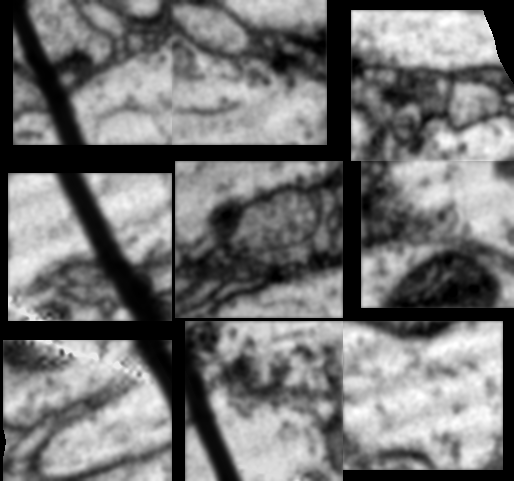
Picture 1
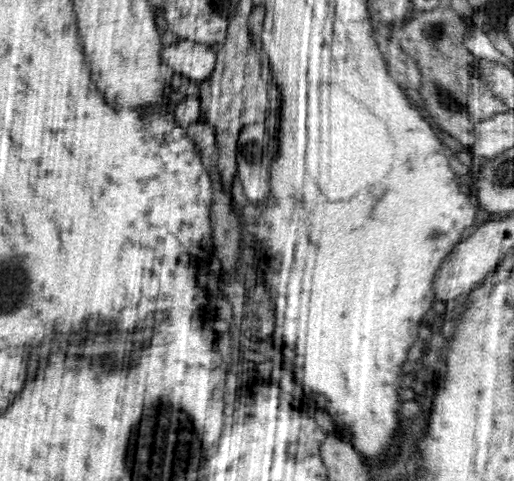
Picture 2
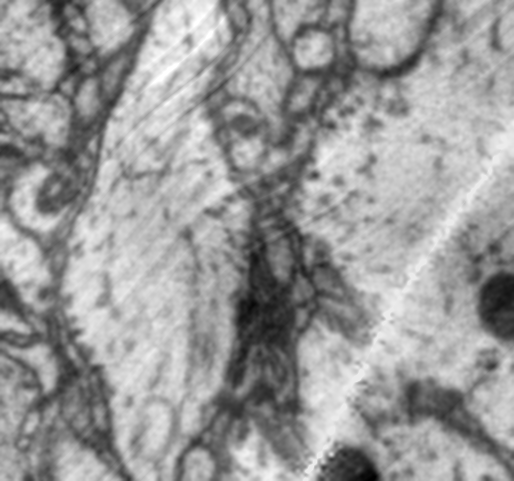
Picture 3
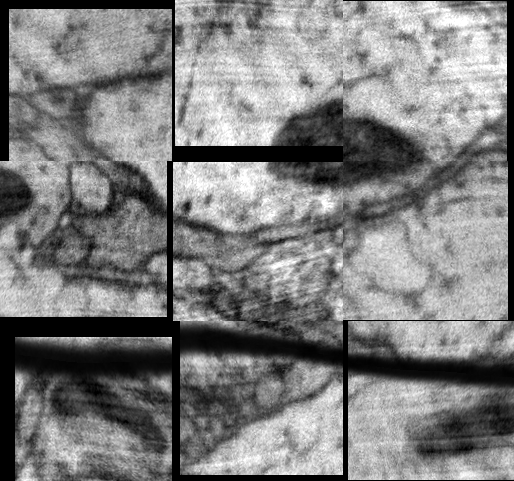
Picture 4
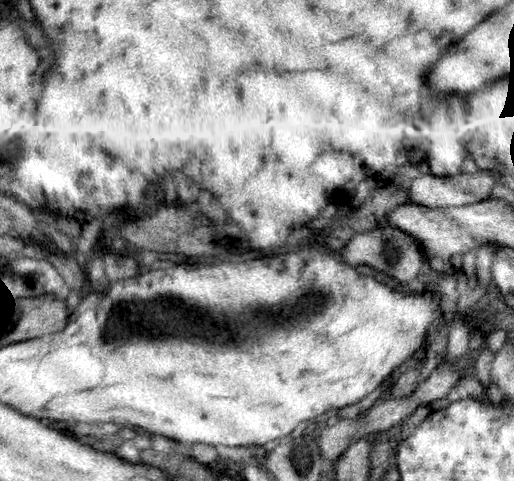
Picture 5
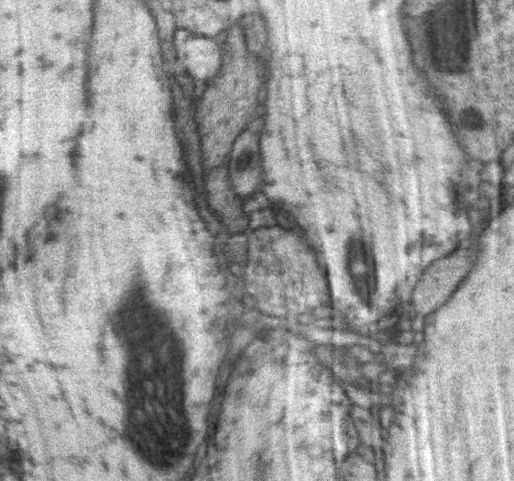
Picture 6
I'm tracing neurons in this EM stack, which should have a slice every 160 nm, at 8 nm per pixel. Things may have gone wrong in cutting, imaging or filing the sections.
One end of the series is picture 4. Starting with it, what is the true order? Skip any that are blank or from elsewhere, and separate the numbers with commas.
4, 6, 1, 2, 3, 5

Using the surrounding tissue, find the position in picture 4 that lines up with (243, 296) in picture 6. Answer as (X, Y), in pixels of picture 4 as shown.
(320, 237)

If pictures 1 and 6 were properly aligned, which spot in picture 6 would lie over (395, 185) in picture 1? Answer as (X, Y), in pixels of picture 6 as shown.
(272, 385)

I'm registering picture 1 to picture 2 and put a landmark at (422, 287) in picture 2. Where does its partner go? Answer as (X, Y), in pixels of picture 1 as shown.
(236, 53)

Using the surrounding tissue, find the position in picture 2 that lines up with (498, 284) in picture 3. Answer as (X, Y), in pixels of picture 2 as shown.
(12, 288)

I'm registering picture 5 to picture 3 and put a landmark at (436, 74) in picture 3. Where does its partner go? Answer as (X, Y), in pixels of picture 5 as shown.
(394, 50)

